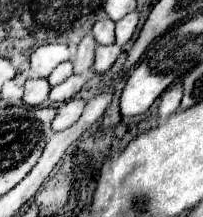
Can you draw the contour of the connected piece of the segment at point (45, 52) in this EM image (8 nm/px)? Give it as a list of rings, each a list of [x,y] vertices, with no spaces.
[[[47,44],[47,46],[41,46],[41,48],[37,48],[33,52],[33,56],[31,56],[31,68],[33,68],[33,74],[35,76],[47,78],[49,72],[51,72],[51,68],[57,66],[63,60],[61,56],[55,56],[57,50],[59,50],[57,46]]]

